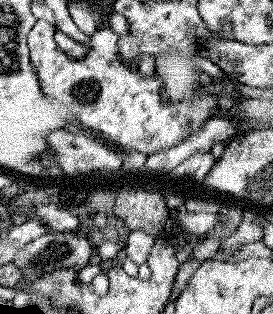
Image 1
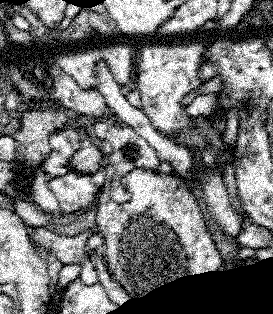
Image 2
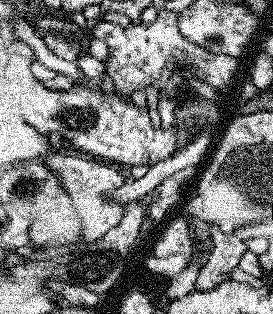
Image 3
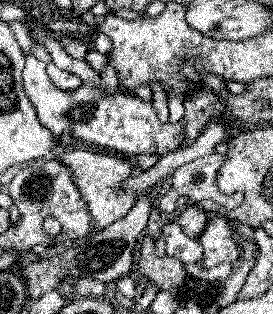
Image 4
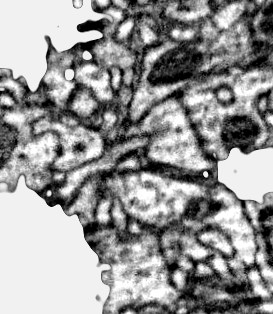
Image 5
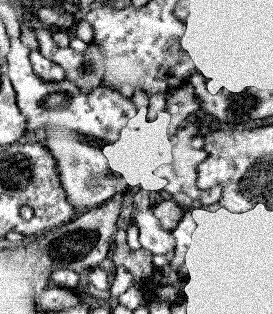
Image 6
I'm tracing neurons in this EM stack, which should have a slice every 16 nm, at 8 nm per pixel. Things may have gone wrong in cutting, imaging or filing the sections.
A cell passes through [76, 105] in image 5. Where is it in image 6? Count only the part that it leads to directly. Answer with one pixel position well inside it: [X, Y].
[169, 214]

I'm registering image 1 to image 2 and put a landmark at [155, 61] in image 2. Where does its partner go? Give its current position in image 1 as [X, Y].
[114, 120]

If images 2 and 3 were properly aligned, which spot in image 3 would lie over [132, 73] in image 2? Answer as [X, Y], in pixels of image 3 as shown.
[118, 168]

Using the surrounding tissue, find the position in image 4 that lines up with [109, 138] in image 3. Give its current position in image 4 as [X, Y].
[111, 127]

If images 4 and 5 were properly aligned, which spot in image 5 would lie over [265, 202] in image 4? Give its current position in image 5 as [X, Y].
[11, 123]

